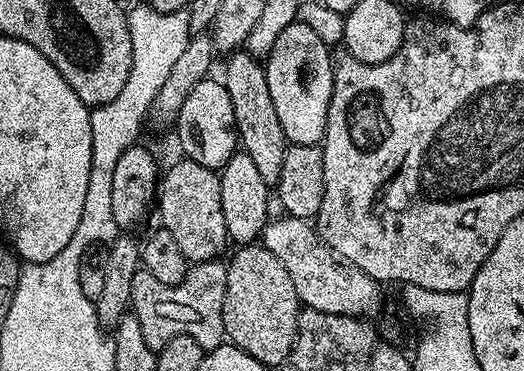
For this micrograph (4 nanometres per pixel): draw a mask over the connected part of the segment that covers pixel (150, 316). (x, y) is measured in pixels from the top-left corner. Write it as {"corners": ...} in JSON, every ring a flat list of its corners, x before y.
{"corners":[[220,258,192,264,188,270,188,277,181,284,174,286,158,282,158,278,154,278,149,272,143,270,136,272,130,308,138,318,138,326,142,326,146,346,158,350,178,334,194,338,194,342,198,342,198,346,202,346,205,350,211,350,225,343,222,306,227,273,227,263]]}

